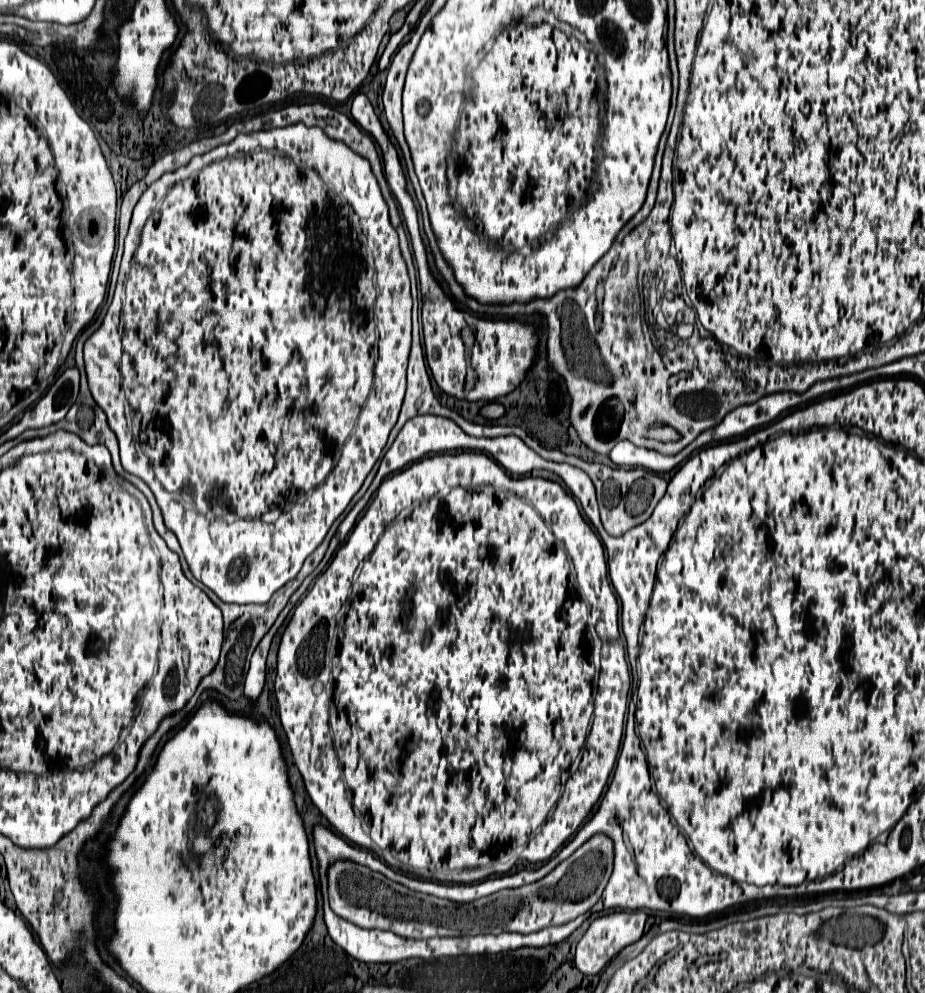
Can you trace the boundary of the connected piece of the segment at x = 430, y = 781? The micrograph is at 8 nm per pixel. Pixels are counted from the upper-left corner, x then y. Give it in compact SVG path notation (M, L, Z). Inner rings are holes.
M481 452L435 454L381 482L375 500L355 524L347 542L335 552L329 568L315 580L309 594L295 608L281 638L275 678L279 716L293 762L303 776L309 798L331 822L331 826L335 826L335 830L349 842L371 850L373 854L377 852L381 860L393 864L395 869L406 870L408 876L455 884L471 884L492 874L505 874L523 860L545 862L581 828L591 808L602 796L615 766L623 738L629 688L631 674L621 644L619 601L611 588L605 550L599 536L585 522L575 498L569 496L561 484L541 477L512 477L493 458ZM365 556L369 556L369 560L351 584L353 572ZM597 636L603 642L601 672L597 692L592 696L595 664L591 650L597 650ZM337 640L339 652L333 658L333 644L337 644Z

